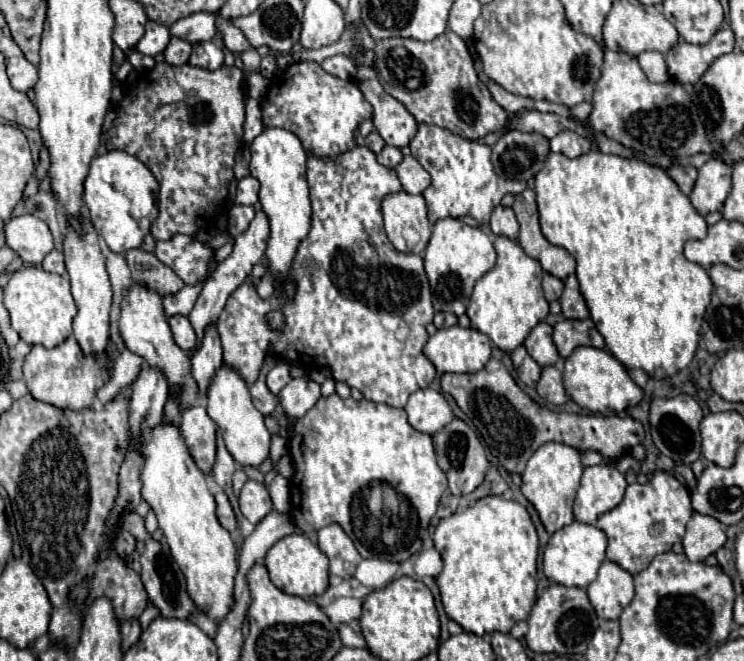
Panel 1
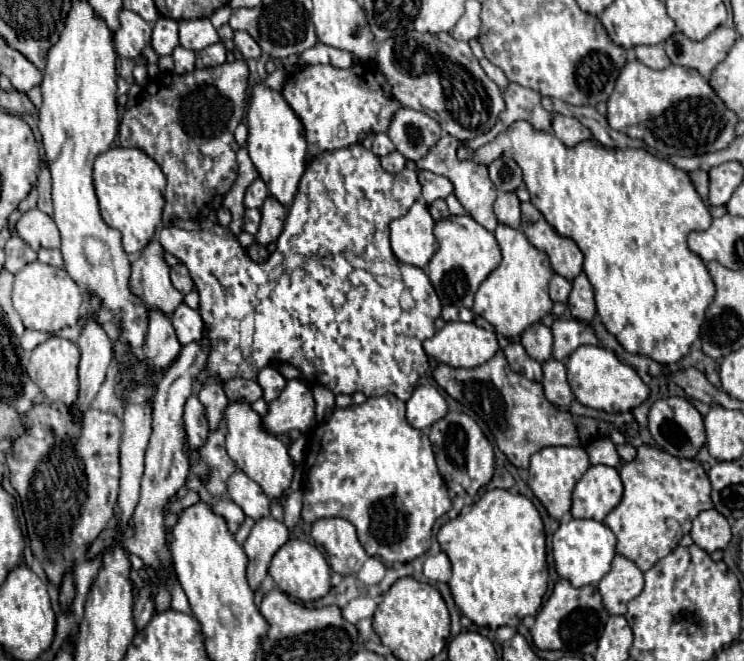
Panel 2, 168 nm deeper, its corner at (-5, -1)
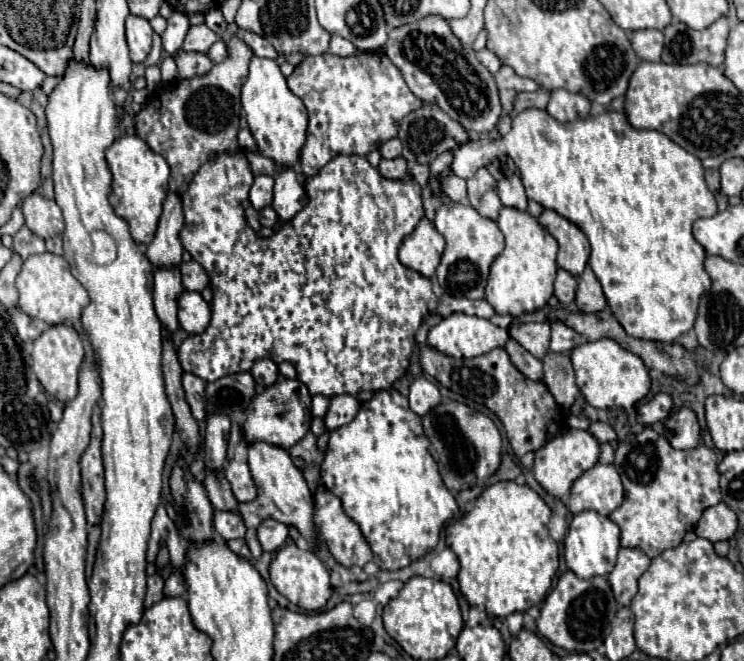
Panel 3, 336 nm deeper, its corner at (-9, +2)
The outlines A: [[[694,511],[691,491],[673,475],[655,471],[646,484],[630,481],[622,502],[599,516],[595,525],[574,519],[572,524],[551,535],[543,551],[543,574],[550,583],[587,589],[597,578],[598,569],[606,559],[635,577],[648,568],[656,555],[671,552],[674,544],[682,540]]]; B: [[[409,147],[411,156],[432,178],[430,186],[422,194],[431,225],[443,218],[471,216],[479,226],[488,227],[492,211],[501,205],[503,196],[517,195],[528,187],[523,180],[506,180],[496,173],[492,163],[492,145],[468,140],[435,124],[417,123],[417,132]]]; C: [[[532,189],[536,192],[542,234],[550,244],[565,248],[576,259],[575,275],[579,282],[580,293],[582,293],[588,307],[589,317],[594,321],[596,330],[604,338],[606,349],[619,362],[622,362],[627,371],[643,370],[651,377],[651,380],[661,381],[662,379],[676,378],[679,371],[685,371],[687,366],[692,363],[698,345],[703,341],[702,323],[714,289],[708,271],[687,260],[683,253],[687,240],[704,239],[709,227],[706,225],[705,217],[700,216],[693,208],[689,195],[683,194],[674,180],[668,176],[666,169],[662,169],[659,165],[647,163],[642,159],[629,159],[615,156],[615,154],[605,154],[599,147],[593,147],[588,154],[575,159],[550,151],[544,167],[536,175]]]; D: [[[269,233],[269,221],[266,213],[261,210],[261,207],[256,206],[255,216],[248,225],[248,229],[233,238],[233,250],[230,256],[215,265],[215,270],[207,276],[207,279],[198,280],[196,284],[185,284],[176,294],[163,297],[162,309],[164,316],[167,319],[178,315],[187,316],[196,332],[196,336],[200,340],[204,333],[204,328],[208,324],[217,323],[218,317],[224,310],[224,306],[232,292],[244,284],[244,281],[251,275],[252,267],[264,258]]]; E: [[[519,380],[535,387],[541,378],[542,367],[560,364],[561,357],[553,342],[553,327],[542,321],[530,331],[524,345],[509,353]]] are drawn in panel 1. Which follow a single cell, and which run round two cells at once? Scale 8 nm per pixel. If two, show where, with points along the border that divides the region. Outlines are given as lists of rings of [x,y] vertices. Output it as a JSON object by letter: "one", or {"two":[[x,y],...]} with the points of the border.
{"A":{"two":[[594,525],[606,537],[605,558]]},"B":"one","C":"one","D":{"two":[[205,279],[196,298],[188,316]]},"E":{"two":[[524,345],[527,353],[541,367]]}}

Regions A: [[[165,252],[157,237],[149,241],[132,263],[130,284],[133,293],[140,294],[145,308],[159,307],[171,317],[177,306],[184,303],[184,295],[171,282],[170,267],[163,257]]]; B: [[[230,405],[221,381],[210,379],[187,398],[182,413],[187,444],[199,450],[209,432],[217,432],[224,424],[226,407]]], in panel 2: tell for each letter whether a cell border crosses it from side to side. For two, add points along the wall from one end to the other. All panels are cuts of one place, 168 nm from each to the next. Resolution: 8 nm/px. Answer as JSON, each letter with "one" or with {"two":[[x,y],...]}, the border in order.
{"A":"one","B":{"two":[[197,391],[197,398],[204,407],[204,416],[210,431]]}}

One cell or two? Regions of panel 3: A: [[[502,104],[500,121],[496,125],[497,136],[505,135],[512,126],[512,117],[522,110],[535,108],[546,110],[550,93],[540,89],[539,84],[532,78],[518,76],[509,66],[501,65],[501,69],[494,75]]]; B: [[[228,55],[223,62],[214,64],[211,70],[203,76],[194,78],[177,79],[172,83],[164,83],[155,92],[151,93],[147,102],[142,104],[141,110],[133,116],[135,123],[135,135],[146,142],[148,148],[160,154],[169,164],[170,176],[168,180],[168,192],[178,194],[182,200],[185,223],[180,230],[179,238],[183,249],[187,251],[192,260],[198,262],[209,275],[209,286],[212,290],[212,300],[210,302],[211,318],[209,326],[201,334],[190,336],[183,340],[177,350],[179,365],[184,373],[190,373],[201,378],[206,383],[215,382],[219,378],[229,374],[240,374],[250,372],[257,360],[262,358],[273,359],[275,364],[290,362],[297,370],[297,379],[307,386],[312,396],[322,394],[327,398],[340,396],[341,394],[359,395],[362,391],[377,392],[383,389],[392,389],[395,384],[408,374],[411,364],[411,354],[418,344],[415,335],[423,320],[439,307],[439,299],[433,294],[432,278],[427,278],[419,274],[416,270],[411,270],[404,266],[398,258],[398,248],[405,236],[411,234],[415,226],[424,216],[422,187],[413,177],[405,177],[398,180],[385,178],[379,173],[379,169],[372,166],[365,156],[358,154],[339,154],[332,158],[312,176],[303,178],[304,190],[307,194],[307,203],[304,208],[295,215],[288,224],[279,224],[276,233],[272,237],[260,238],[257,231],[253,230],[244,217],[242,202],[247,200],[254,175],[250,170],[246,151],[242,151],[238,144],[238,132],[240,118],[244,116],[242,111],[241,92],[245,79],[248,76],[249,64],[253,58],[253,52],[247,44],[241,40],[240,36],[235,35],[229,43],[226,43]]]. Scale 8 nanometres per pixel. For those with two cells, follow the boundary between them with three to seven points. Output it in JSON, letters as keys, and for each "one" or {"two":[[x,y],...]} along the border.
{"A":{"two":[[539,89],[521,92],[513,100],[513,107],[510,112],[512,116]]},"B":{"two":[[240,151],[223,153],[217,155],[211,161],[207,161],[194,174],[181,196]]}}

